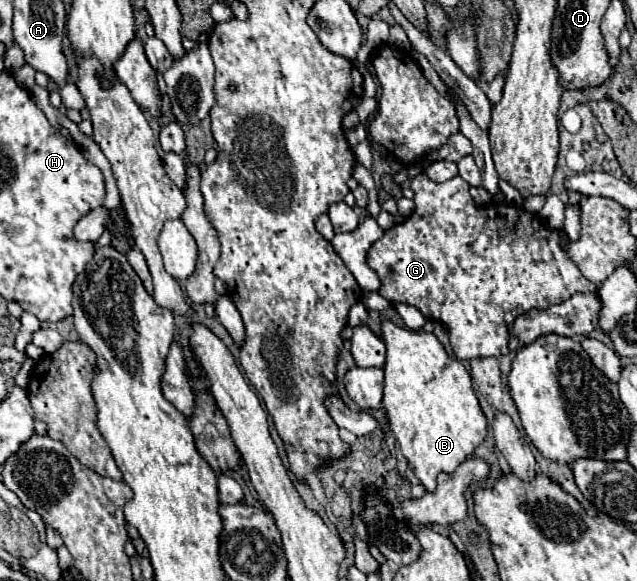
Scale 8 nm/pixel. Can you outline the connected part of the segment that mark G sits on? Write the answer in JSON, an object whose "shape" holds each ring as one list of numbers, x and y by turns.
{"shape":[[425,173,417,175,411,185,415,193,415,209,401,225,393,225,367,251,367,265,379,275,381,289,377,291,387,301,405,303,419,309,425,319,443,323,451,339,451,349,457,359,499,357,509,353,509,325,531,309,547,309,569,299,573,293,597,291,597,285,587,281,575,263,561,247,561,231,545,227,535,213,515,209,507,203,491,203,485,209,477,207,469,195,469,185,461,177,445,183,431,181]]}

